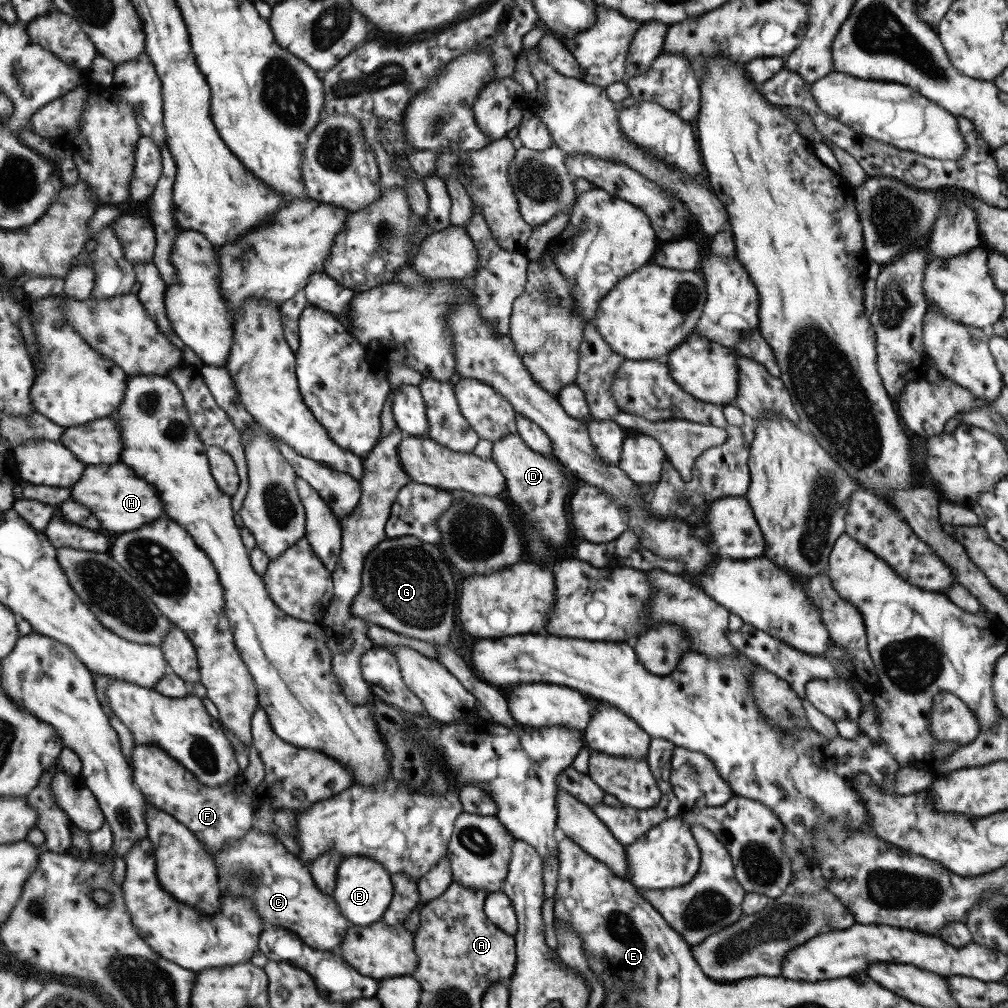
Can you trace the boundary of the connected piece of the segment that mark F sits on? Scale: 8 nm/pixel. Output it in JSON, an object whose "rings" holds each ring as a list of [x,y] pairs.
{"rings":[[[135,745],[130,759],[132,783],[159,810],[170,814],[177,822],[187,827],[199,840],[207,853],[219,854],[219,850],[237,842],[251,827],[253,796],[247,796],[241,784],[211,788],[201,784],[193,774],[183,768],[174,758],[155,745]]]}

